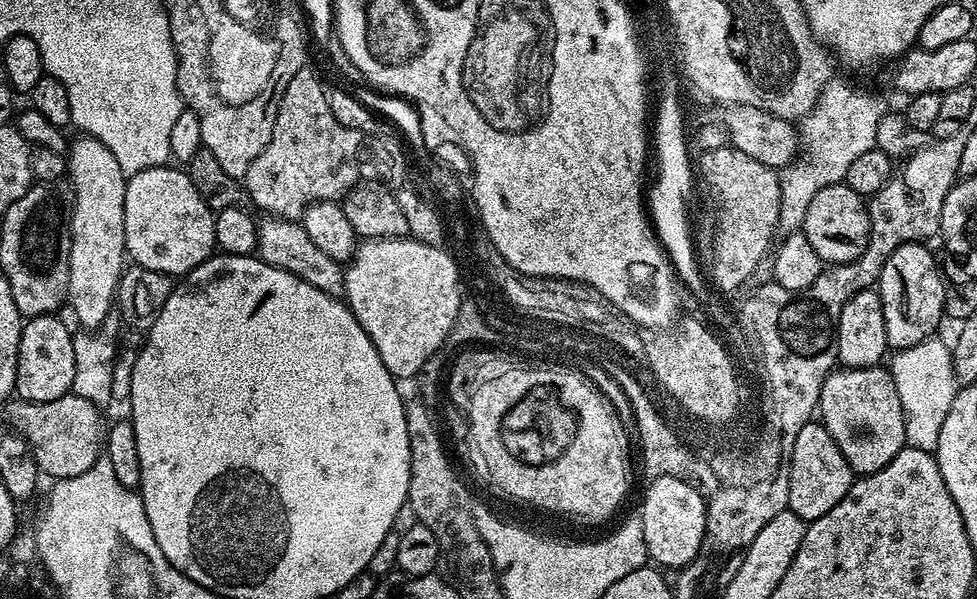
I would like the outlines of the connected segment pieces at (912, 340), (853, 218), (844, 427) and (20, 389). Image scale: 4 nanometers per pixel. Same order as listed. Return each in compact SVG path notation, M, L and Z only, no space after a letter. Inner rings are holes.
M920 242L903 244L886 258L878 281L878 291L882 302L882 314L886 318L886 338L889 349L899 350L918 346L918 342L929 339L932 332L945 319L944 289L946 280L936 269L932 252Z
M843 182L818 190L806 210L802 231L825 265L851 264L868 245L870 218L865 197L854 194L854 190L850 190L850 186Z
M840 366L829 372L820 391L818 420L824 425L830 438L834 438L838 450L842 450L853 473L860 476L869 476L882 470L882 466L890 463L906 447L906 422L902 410L902 398L898 398L898 390L892 381L891 371L884 366L874 368Z
M56 314L33 316L23 321L18 342L18 362L16 363L15 395L21 400L30 402L54 402L54 398L62 398L72 392L74 382L74 332L60 321Z

